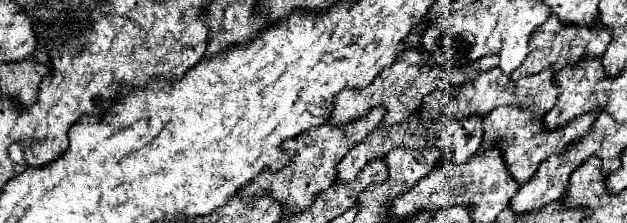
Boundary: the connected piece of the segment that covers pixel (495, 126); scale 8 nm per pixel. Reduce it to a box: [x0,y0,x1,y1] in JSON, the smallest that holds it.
[479,106,597,184]

